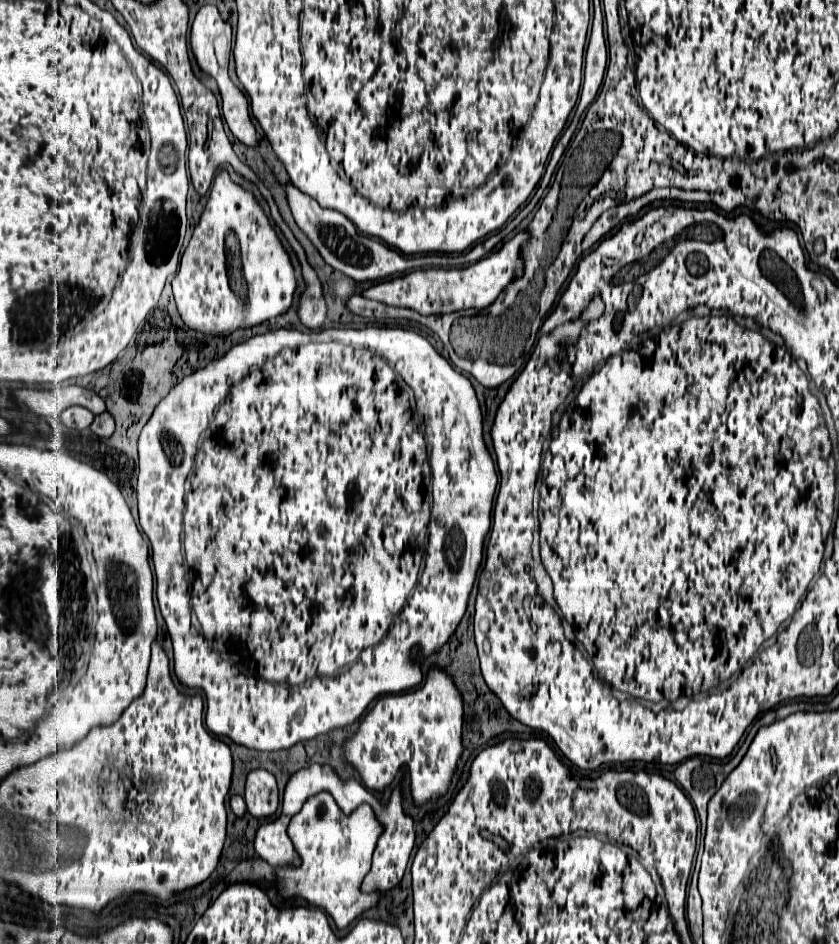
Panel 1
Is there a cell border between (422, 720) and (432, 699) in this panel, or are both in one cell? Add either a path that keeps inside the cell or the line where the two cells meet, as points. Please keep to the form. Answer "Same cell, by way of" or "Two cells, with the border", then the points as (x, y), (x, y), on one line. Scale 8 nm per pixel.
Same cell, by way of (418, 721), (415, 710), (429, 706)

